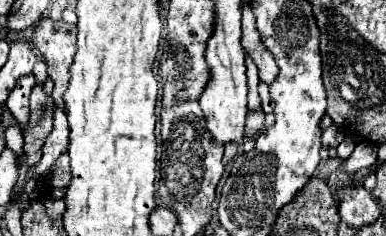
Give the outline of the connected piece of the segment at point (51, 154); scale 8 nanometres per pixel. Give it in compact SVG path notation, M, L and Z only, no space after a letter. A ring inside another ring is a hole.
M62 109L54 111L54 129L52 133L46 137L44 145L42 145L42 159L36 167L30 167L30 175L34 173L44 173L48 167L54 165L54 161L60 157L60 153L64 153L68 149L68 123L64 117Z

